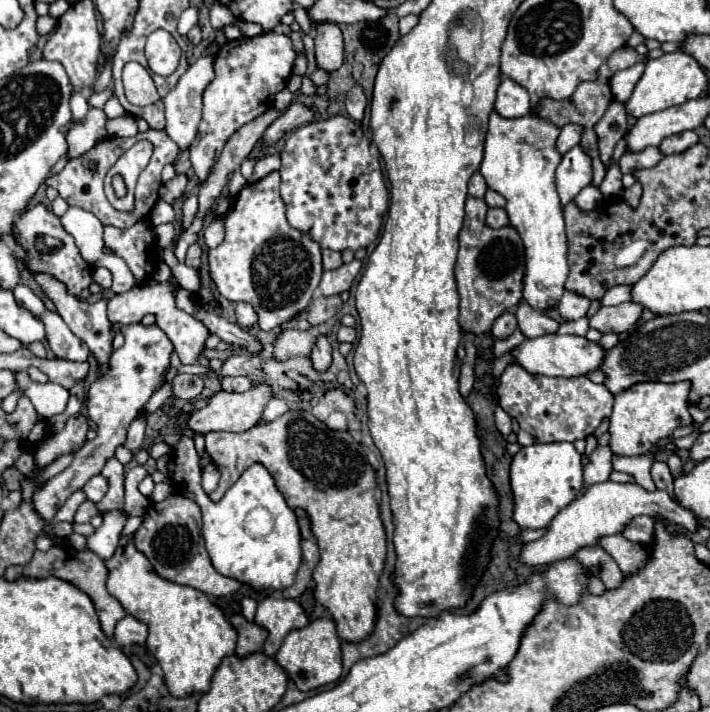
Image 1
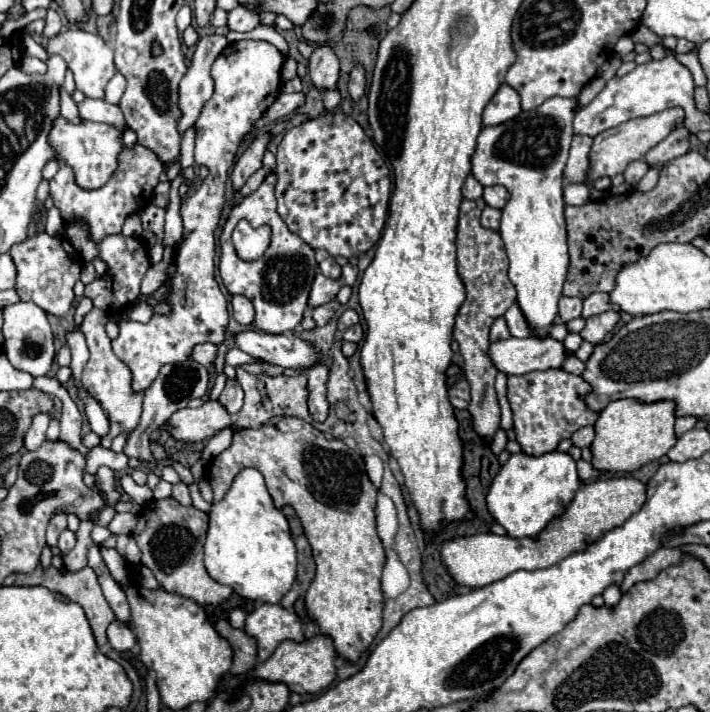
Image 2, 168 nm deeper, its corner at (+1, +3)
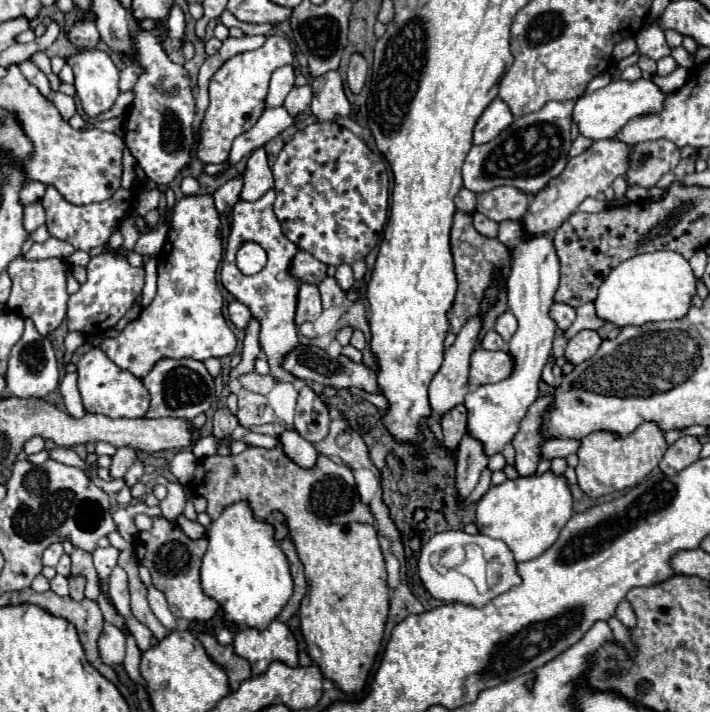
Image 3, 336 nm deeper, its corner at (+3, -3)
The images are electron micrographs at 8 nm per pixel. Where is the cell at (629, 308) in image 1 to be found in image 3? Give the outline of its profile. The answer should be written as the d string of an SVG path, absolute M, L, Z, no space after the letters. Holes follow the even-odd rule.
M585 329L585 331L579 331L567 345L565 349L565 357L567 361L571 361L573 365L579 365L587 359L591 359L597 349L601 345L601 337L597 331L591 331L591 329Z

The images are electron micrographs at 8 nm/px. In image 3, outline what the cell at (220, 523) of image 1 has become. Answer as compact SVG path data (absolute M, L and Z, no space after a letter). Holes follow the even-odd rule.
M237 501L211 523L207 539L209 547L201 565L203 591L221 603L227 621L265 629L281 613L293 593L293 577L287 557L275 541L273 525L259 521L247 501Z

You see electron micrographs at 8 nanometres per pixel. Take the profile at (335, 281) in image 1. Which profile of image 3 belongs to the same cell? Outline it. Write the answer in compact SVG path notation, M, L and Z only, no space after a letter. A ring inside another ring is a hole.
M301 283L299 285L299 301L297 301L297 315L295 323L301 325L303 321L315 321L321 315L321 295L317 285Z

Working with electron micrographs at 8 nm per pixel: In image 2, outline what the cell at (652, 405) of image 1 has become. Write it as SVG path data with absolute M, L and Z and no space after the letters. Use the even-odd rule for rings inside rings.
M619 399L619 401L609 403L609 407L599 413L599 417L593 425L595 427L595 439L591 443L593 469L597 469L601 473L633 473L633 471L641 469L643 465L661 459L663 455L667 455L667 451L677 441L673 425L675 425L675 407L669 401L645 405L645 403L637 403L635 399Z

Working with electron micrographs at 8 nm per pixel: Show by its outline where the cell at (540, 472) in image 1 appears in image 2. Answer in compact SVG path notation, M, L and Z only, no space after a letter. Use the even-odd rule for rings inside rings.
M551 451L549 455L529 457L525 453L517 453L511 455L509 461L501 467L485 499L489 513L507 531L509 537L537 539L553 519L565 513L579 487L581 481L577 477L577 467L571 455Z

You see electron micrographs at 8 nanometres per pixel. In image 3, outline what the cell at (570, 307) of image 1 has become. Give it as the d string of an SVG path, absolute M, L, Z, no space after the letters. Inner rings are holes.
M553 303L551 305L551 319L557 323L559 329L569 329L569 325L575 321L575 307L565 303Z

